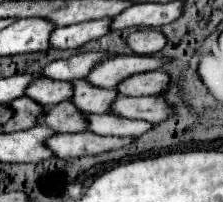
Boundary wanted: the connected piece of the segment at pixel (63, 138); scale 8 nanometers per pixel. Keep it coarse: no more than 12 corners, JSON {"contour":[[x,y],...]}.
{"contour":[[93,132],[55,134],[45,146],[59,158],[79,158],[129,144]]}

